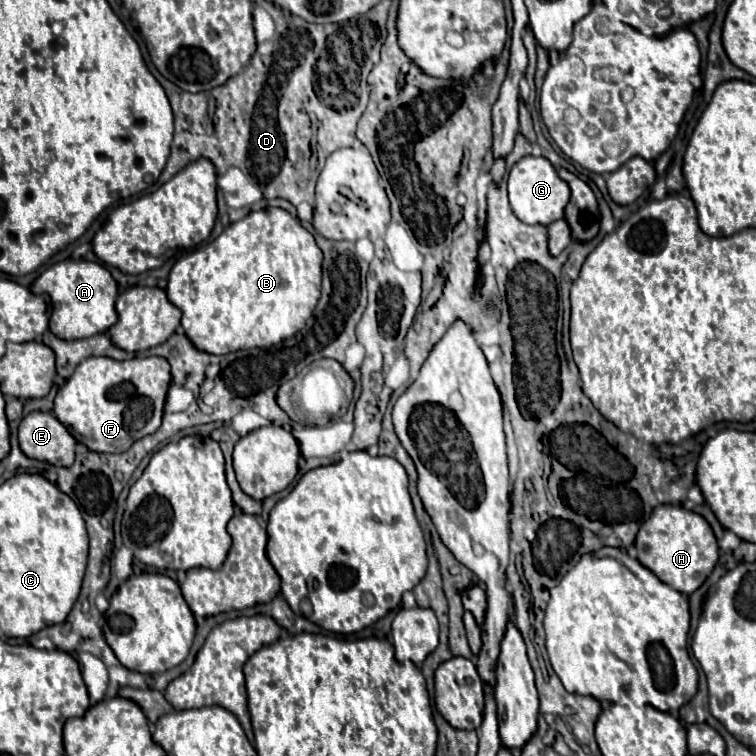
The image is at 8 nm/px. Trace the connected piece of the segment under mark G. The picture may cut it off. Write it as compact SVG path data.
M535 156L521 158L509 172L507 190L509 190L509 202L511 202L511 208L513 208L515 216L525 224L543 224L543 226L547 226L555 220L561 220L563 212L565 212L565 206L569 202L567 182L563 182L557 176L551 162L543 156L539 156L539 158L535 158Z

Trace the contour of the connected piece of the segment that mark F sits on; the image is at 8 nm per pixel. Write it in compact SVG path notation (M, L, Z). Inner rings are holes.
M91 356L83 360L75 374L59 388L53 414L71 434L95 452L125 452L139 438L153 434L161 426L163 404L171 384L169 364L161 356L113 360Z

